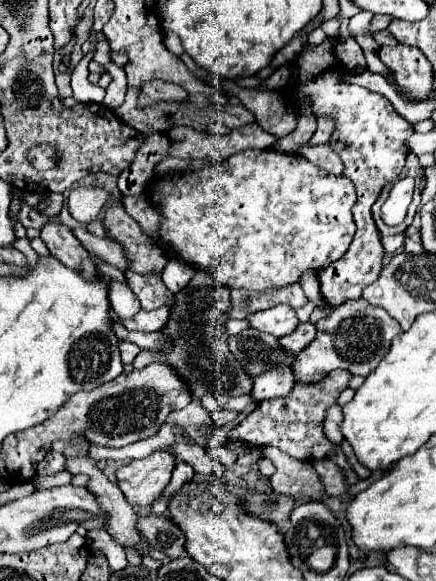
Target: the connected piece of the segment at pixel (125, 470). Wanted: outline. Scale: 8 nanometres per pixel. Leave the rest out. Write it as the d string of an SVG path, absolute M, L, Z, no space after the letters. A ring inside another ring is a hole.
M154 452L148 458L132 460L118 468L118 488L132 506L148 506L162 494L172 470L174 456L168 452Z

